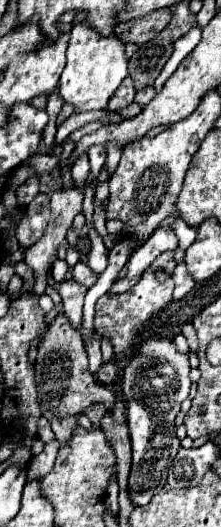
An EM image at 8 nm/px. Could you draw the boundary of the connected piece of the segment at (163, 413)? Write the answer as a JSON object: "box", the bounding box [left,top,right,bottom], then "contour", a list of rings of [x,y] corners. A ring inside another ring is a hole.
{"box":[122,337,190,505],"contour":[[[148,337],[138,345],[130,363],[124,367],[122,393],[128,409],[128,427],[132,439],[132,469],[128,477],[128,493],[134,505],[148,505],[150,499],[166,485],[166,469],[180,449],[172,419],[180,413],[182,401],[190,391],[190,361],[188,353],[180,353],[174,341],[166,337]],[[134,417],[140,417],[134,421]]]}

